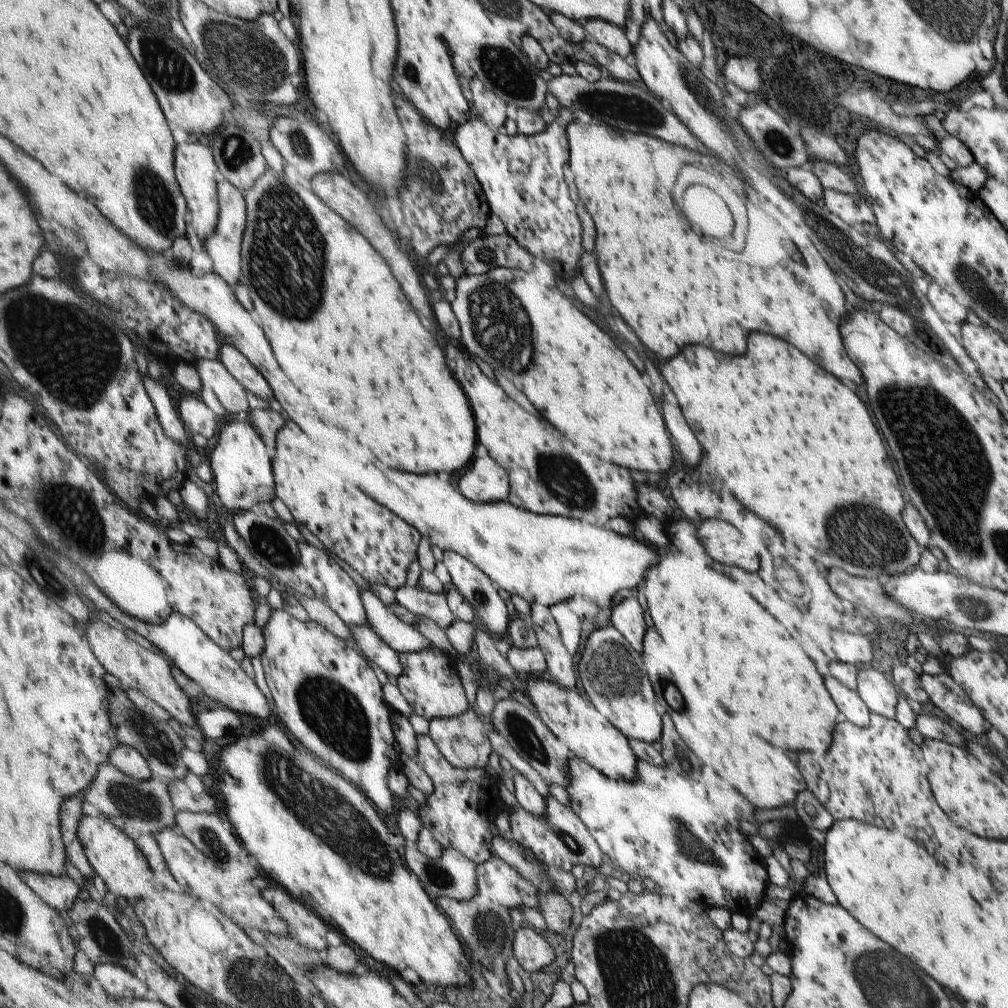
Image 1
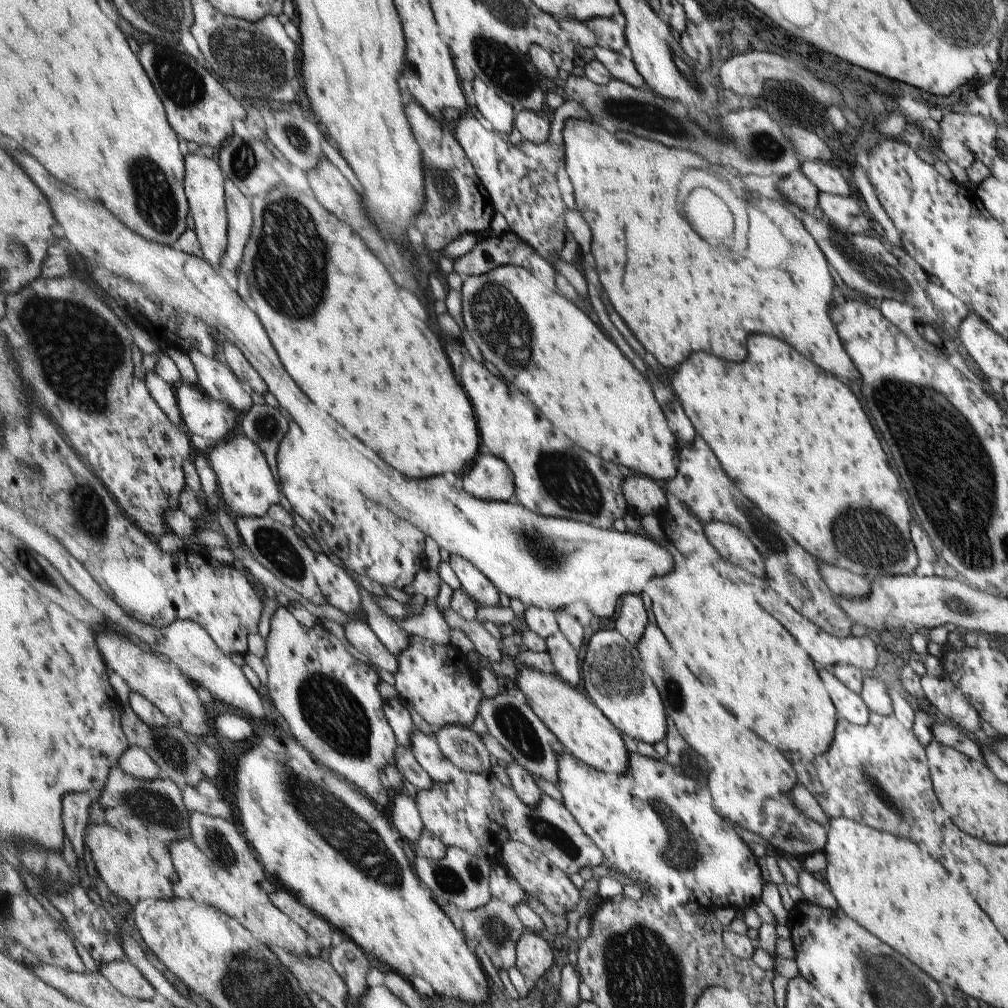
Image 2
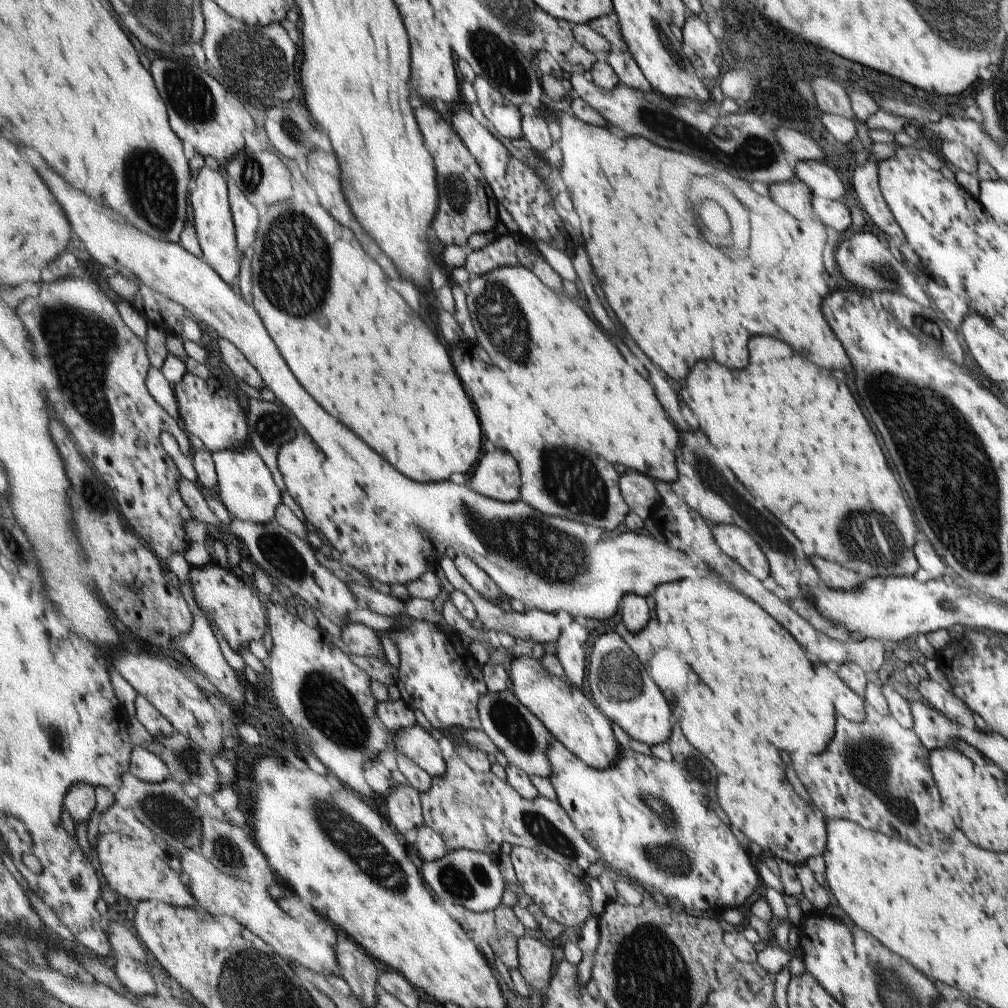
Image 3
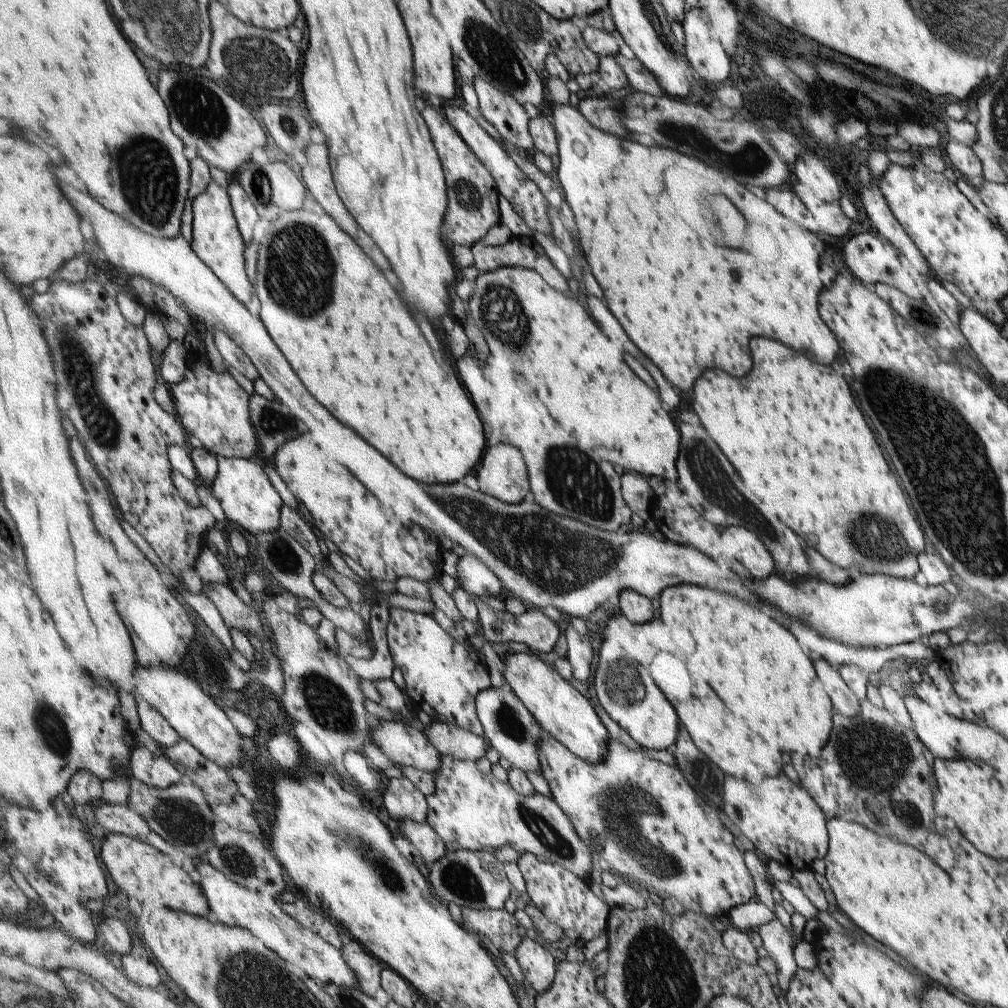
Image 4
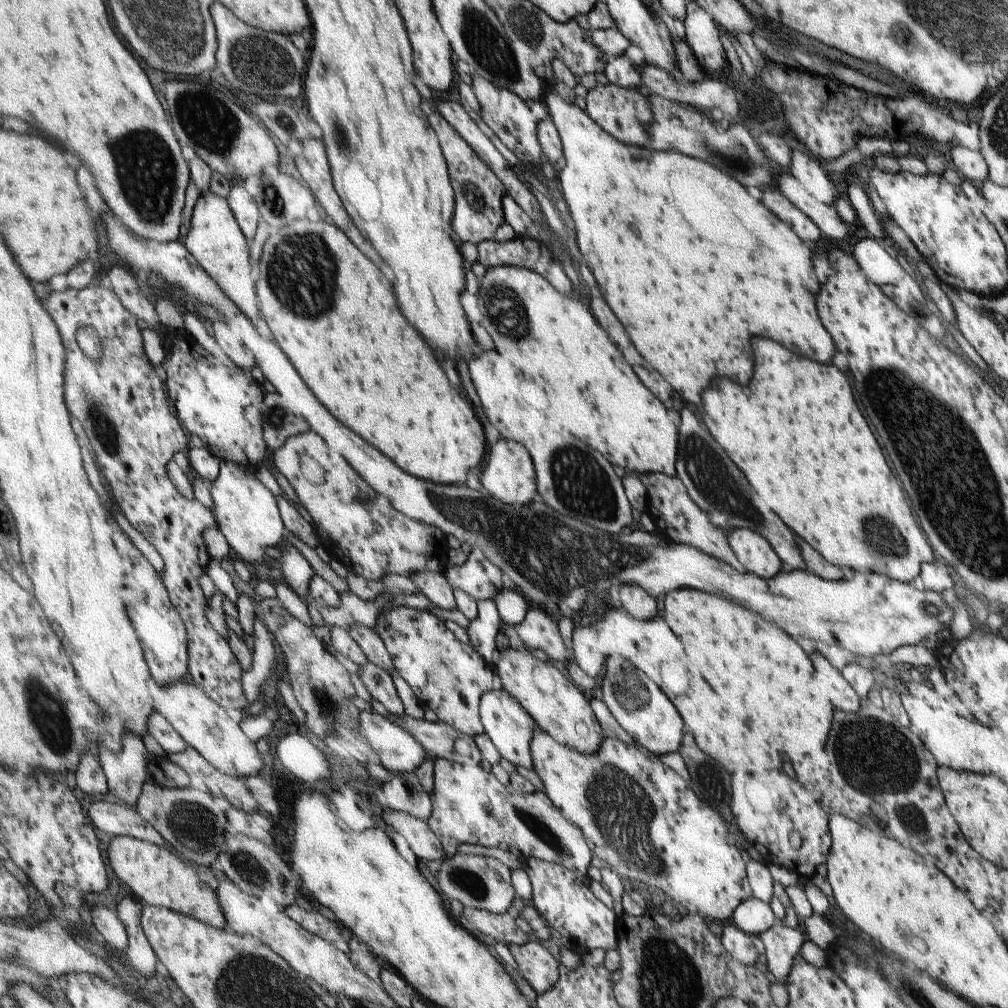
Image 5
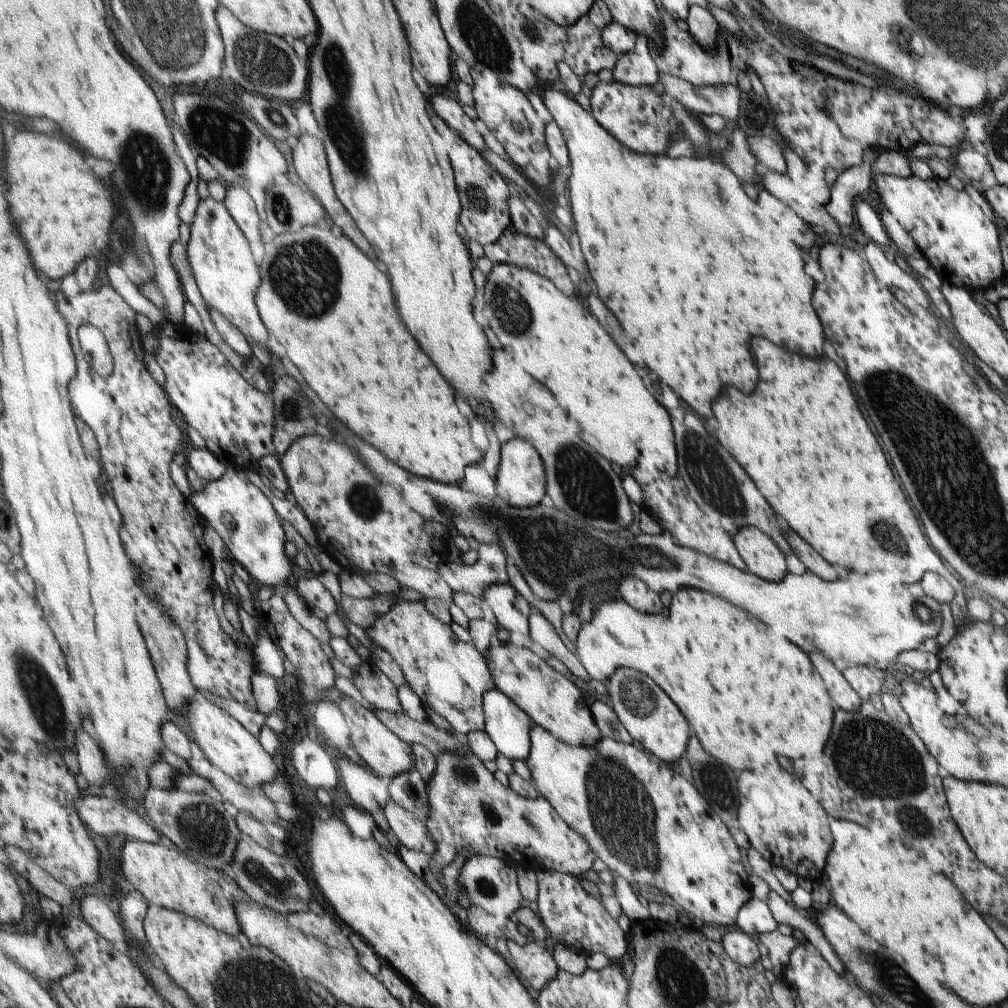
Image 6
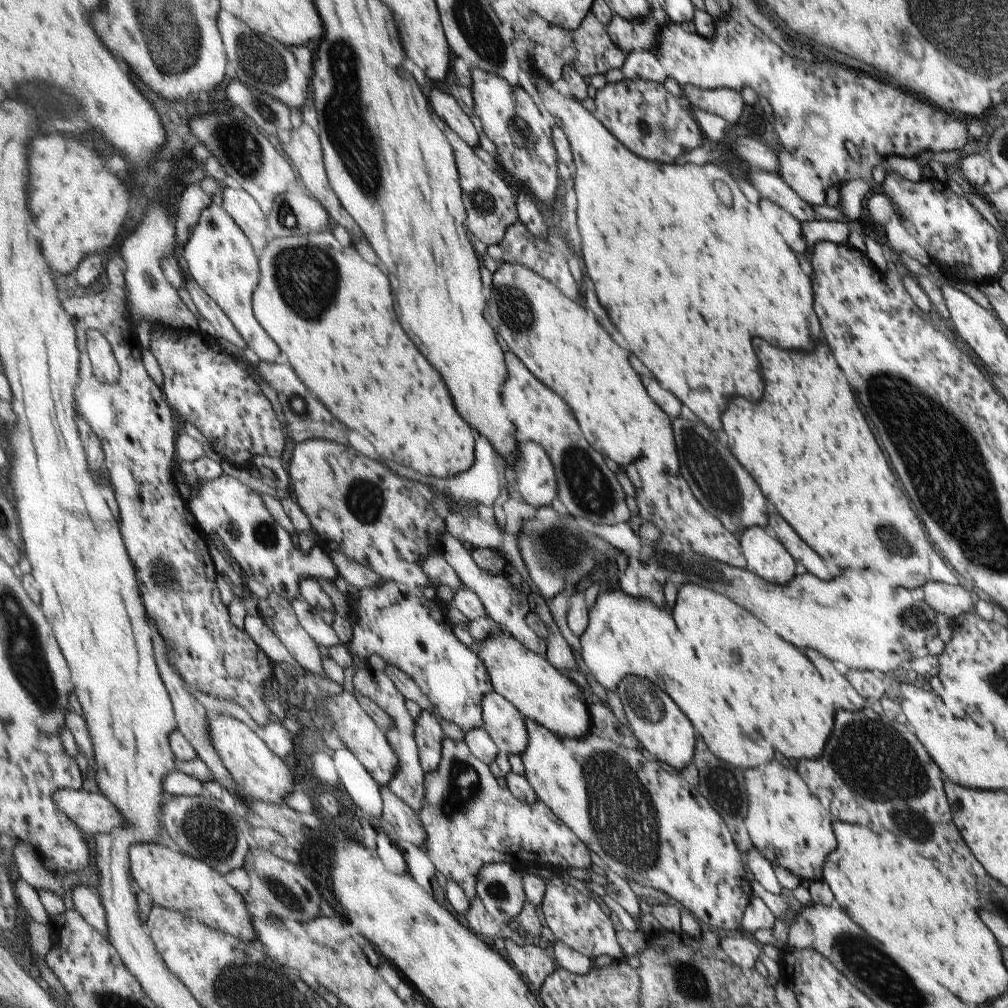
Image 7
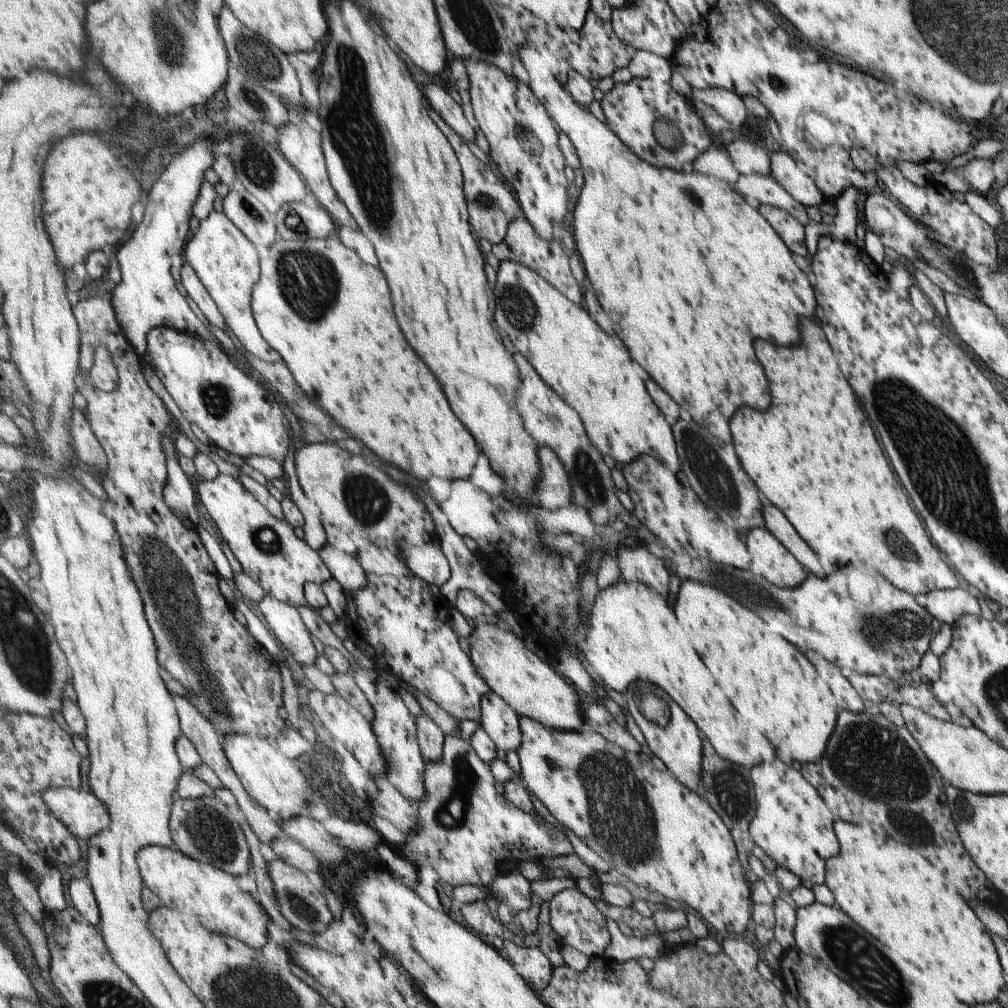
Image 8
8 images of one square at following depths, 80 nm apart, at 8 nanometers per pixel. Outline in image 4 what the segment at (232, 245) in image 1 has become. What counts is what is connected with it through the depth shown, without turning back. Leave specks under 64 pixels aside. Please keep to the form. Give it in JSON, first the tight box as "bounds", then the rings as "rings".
{"bounds":[228,183,259,245],"rings":[[[231,183],[228,186],[228,193],[232,200],[232,207],[240,226],[241,234],[244,235],[244,241],[246,245],[253,242],[253,230],[259,222],[259,212],[255,208],[255,204],[251,202],[251,197],[248,195],[248,191],[238,183]]]}

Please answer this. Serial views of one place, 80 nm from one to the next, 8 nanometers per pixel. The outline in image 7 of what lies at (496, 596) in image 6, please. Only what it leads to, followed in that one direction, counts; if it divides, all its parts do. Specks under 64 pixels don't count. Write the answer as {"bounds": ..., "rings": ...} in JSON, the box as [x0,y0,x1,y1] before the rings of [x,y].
{"bounds":[441,530,548,658],"rings":[[[447,530],[441,536],[444,543],[444,557],[447,562],[455,569],[455,572],[462,580],[462,586],[476,592],[486,606],[488,614],[499,624],[501,630],[506,634],[513,635],[519,642],[524,643],[533,652],[540,654],[547,658],[548,646],[547,641],[544,641],[530,626],[527,624],[527,616],[531,611],[531,602],[528,600],[528,595],[515,589],[505,574],[496,575],[489,574],[488,571],[483,570],[477,566],[477,562],[473,560],[471,551],[465,548],[462,540],[454,537],[453,534]]]}

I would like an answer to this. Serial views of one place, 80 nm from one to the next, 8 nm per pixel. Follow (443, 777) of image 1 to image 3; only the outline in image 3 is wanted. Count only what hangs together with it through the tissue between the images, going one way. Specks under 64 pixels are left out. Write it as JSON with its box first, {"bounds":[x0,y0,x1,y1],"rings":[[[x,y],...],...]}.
{"bounds":[393,725,448,777],"rings":[[[413,725],[402,728],[393,736],[397,744],[396,752],[403,753],[432,777],[442,777],[447,772],[448,762],[443,758],[441,744],[429,731]]]}

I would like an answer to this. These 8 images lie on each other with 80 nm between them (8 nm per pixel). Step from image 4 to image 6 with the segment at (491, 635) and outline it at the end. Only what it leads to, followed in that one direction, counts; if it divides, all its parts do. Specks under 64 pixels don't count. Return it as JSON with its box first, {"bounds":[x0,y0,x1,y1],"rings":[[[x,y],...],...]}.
{"bounds":[529,610,591,683],"rings":[[[537,610],[531,613],[529,620],[532,644],[536,645],[540,652],[555,656],[574,673],[575,677],[585,683],[589,682],[591,680],[589,671],[581,664],[578,655],[573,654],[565,646],[565,642],[559,638],[549,620]]]}

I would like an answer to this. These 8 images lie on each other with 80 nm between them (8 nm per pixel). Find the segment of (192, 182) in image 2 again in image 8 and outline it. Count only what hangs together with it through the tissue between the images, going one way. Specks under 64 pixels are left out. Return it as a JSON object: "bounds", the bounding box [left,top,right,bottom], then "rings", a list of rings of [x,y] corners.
{"bounds":[184,209,284,363],"rings":[[[213,209],[209,218],[200,221],[198,231],[186,244],[184,260],[189,261],[199,278],[216,300],[228,328],[251,354],[270,363],[284,358],[261,334],[252,309],[252,292],[261,281],[262,266],[253,241],[228,217],[226,212]]]}

